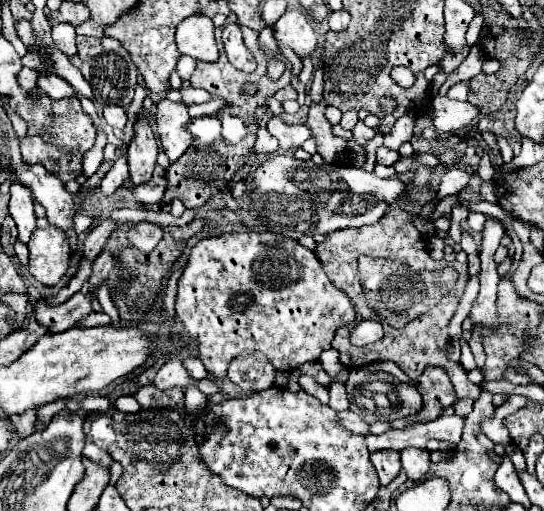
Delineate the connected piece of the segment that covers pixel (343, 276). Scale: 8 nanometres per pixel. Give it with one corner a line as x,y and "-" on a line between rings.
390,206
390,210
386,212
386,216
378,224
374,224
374,226
344,228
344,230
336,230
336,232
328,234
326,240
316,246
314,254
322,262
324,272
328,274
328,278
340,290
344,290
350,296
350,300
354,302
356,318
358,320
372,318
372,314
374,314
368,308
368,304
364,302
362,286
360,286
360,280
358,280
358,262
356,262
358,256
366,254
366,256
374,256
374,258
398,260
398,262
406,264
410,270
438,270
438,268
444,268
448,264
446,260
440,260
436,264
436,260
432,258
430,250
426,248
426,236
414,226
414,214
406,212
404,206

